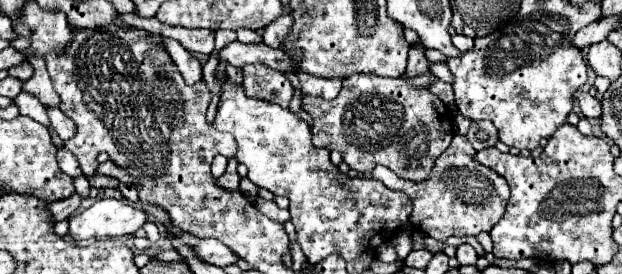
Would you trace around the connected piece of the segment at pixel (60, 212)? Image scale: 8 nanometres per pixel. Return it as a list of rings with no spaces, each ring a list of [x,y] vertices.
[[[72,194],[68,200],[56,200],[52,204],[46,204],[46,210],[50,212],[54,222],[60,222],[60,220],[66,220],[80,206],[80,200],[82,198],[78,194]]]

